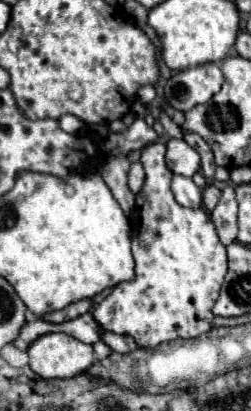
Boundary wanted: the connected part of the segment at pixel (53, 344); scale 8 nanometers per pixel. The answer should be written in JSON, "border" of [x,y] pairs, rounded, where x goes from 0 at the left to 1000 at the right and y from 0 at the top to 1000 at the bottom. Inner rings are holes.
{"border":[[[175,813],[151,822],[120,852],[120,895],[199,925],[199,920],[295,920],[343,905],[375,881],[375,852],[359,837],[311,832],[271,813]]]}

